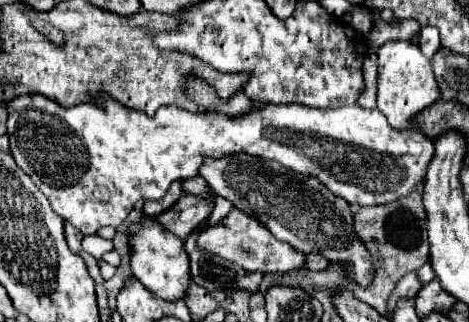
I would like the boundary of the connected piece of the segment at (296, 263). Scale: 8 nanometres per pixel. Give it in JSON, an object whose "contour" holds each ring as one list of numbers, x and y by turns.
{"contour":[[236,207,216,227,206,227,202,235,198,237,198,245,208,253,220,255,222,259,228,259,240,265,246,271,290,273,290,271,302,271,302,263,306,263,306,255,302,255,300,251,294,251,292,245,278,241,260,221,238,211]]}

